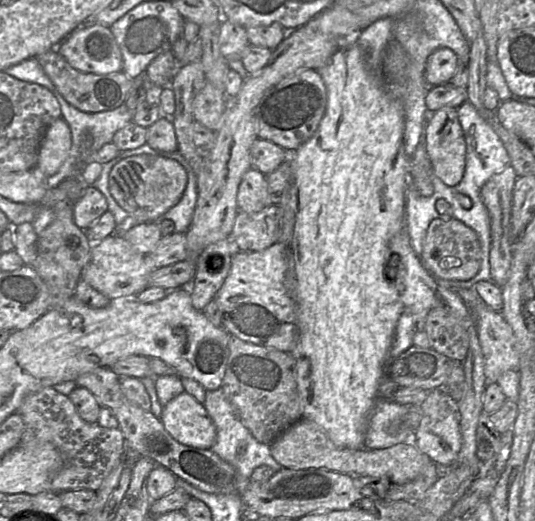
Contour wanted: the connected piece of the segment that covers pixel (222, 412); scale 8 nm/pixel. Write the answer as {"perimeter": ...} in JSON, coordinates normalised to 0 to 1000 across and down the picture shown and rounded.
{"perimeter":[[[415,745],[385,750],[379,777],[396,804],[406,829],[404,845],[394,864],[419,885],[436,893],[447,914],[465,921],[475,900],[490,893],[503,894],[512,902],[512,908],[525,898],[525,893],[507,873],[503,854],[479,845],[452,814]]]}

